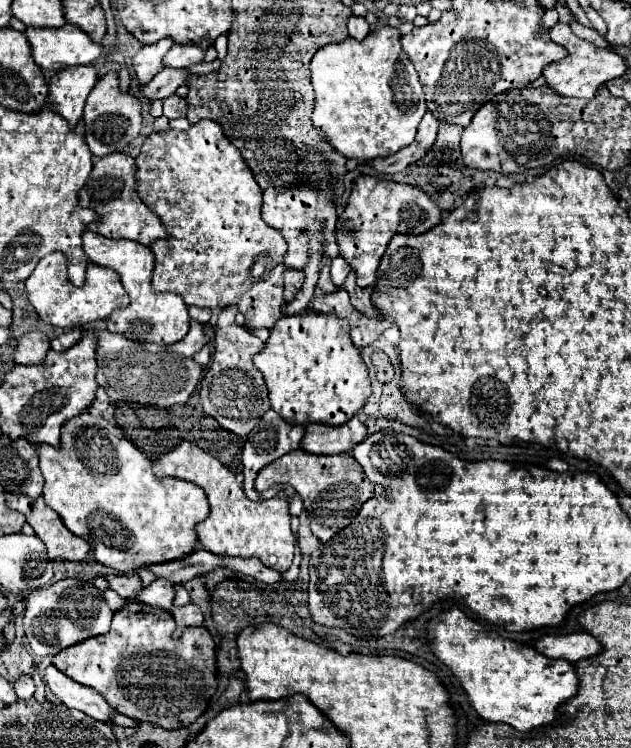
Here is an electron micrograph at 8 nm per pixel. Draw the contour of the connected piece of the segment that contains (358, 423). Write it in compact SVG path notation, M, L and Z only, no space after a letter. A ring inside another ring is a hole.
M357 415L351 417L351 421L347 421L345 425L311 423L305 427L301 449L315 455L349 453L365 437L367 437L367 427Z

